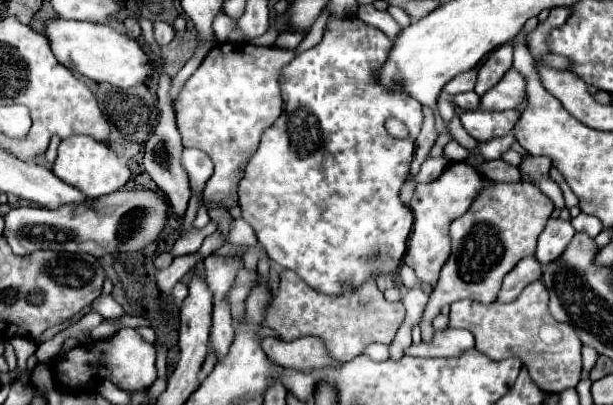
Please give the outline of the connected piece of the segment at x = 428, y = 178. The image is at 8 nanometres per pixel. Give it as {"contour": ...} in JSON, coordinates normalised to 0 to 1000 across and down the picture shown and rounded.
{"contour":[[[713,385],[713,390],[697,390],[690,405],[687,405],[687,420],[680,430],[680,449],[706,449],[713,435],[719,435],[719,425],[726,420],[729,410],[729,390],[723,385]]]}

